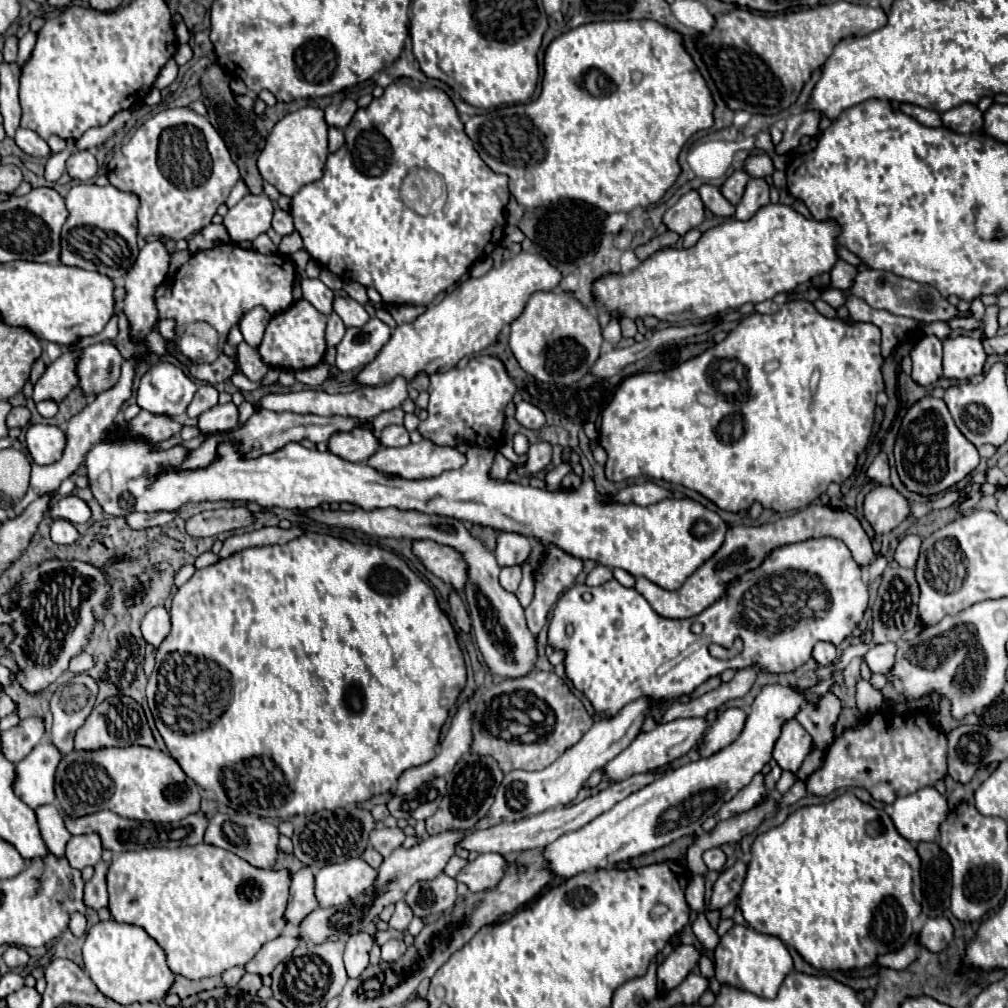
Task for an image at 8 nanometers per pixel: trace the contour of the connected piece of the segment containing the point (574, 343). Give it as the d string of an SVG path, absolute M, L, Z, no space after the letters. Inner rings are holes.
M535 292L523 314L511 324L509 346L519 366L543 382L573 384L581 380L599 358L603 344L597 318L575 298L573 292Z

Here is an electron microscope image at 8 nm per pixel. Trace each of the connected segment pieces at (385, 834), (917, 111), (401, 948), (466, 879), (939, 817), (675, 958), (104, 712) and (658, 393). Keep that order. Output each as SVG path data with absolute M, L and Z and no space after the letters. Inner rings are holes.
M381 828L371 834L371 844L383 858L387 858L395 848L399 848L403 840L405 834L401 828Z
M901 104L901 112L919 120L921 124L925 126L931 126L931 128L937 128L937 126L943 126L943 120L941 120L941 114L937 114L935 110L929 110L929 108L919 108L915 104Z
M389 940L389 942L385 942L383 946L381 946L381 958L383 960L387 960L387 962L391 962L391 960L397 960L399 956L403 956L403 952L405 952L405 942L403 940Z
M479 854L477 860L469 862L457 876L457 882L463 882L471 892L483 888L493 888L503 876L505 860L499 854Z
M921 788L915 794L895 800L891 820L905 840L935 842L939 824L947 818L947 812L947 800L935 788Z
M677 946L657 968L657 988L661 994L677 988L695 968L699 952L693 946Z
M113 696L97 704L91 716L85 720L83 728L79 728L79 732L75 734L75 750L99 750L107 746L133 746L133 744L157 748L151 728L147 726L143 708L127 696Z
M789 300L781 306L775 314L751 314L745 320L739 322L737 328L729 332L729 336L715 344L713 348L705 350L703 354L671 368L665 372L641 372L625 378L621 386L615 390L611 402L603 410L601 418L601 436L599 444L607 452L607 464L605 464L605 476L611 482L623 482L627 478L639 478L647 476L653 480L667 480L673 484L681 484L689 490L695 490L703 494L707 500L717 504L721 510L729 512L741 512L749 510L753 502L761 502L763 508L771 508L775 512L789 512L789 510L801 510L809 506L813 500L817 500L831 482L843 484L855 470L857 456L865 450L871 426L875 420L875 398L877 392L883 390L883 378L881 378L881 364L883 358L879 354L879 328L873 324L855 324L855 322L843 322L841 318L825 318L817 312L817 308L807 300ZM697 392L707 392L717 398L717 402L707 408L697 402Z

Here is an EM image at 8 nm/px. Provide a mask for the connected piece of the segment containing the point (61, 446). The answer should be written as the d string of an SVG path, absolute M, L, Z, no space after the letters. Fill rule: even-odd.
M35 424L27 430L27 448L35 464L53 464L63 456L67 446L65 432L59 426Z

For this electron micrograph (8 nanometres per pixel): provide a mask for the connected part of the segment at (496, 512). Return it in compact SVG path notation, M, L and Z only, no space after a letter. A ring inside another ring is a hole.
M101 440L97 446L93 446L87 452L85 464L89 472L91 492L97 498L97 502L103 506L103 510L111 516L127 516L135 510L139 512L157 512L157 510L177 510L187 502L205 502L205 500L249 500L257 502L267 508L285 508L285 510L307 510L315 508L321 502L349 502L363 510L375 510L375 508L389 508L395 506L399 510L417 510L423 514L437 514L445 518L455 520L467 520L471 524L489 526L499 532L515 532L521 536L527 536L529 540L539 540L543 546L557 546L565 554L579 558L579 560L593 560L607 568L623 568L631 576L639 578L645 576L653 584L665 588L665 590L677 590L703 562L707 562L725 542L725 522L719 518L717 512L707 510L695 500L663 500L653 506L637 506L637 504L619 504L615 500L609 500L607 496L601 496L593 482L583 482L577 490L539 490L531 488L529 484L519 482L507 482L491 478L491 466L493 466L493 454L491 448L479 448L469 446L467 448L467 464L459 470L447 470L441 476L435 478L423 478L423 480L405 480L401 476L389 476L383 474L369 464L361 462L349 462L343 460L331 452L317 452L309 450L301 444L287 444L279 452L273 452L271 456L259 456L255 460L243 460L233 444L221 444L219 446L219 460L215 464L209 464L207 468L199 468L195 472L161 472L163 466L177 466L179 460L187 454L187 448L175 446L165 452L151 452L151 444L141 440Z

